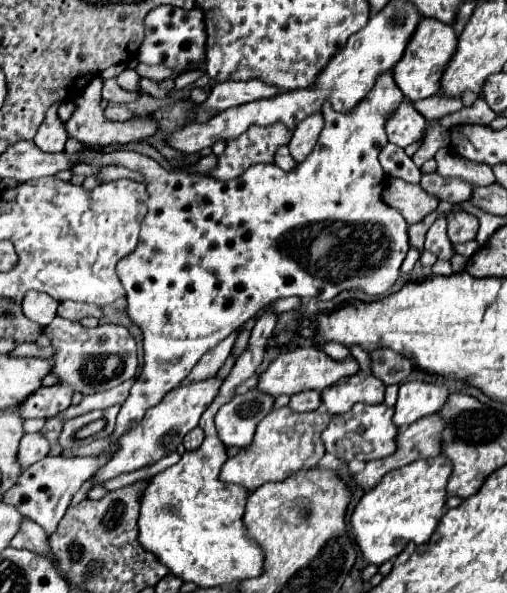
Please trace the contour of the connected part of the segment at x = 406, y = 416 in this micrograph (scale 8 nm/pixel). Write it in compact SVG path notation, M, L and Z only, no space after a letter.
M423 381L401 383L393 423L399 429L405 429L413 421L437 413L447 399L447 389Z

